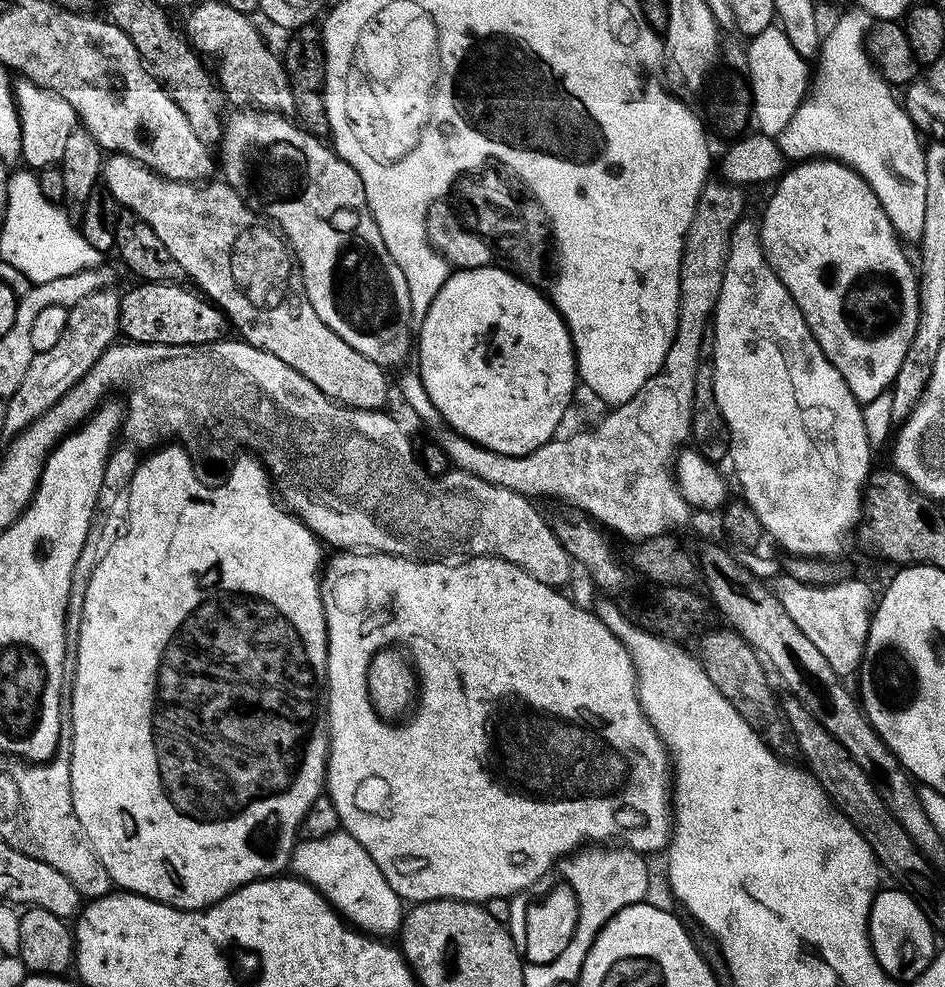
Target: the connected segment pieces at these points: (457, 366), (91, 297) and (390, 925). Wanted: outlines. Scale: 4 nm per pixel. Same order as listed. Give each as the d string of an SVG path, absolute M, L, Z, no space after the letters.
M489 266L487 268L458 268L446 278L442 290L434 298L430 310L426 310L426 318L418 324L418 352L420 348L420 369L418 375L430 402L440 412L440 419L453 433L460 433L468 440L481 448L489 448L490 451L502 455L524 456L552 439L554 428L557 426L562 414L566 413L569 405L573 403L572 394L578 383L576 370L576 349L572 347L572 336L568 333L568 326L560 317L560 312L555 303L547 295L544 296L539 287L529 284L521 276L507 267Z
M107 287L98 289L94 294L86 294L86 298L82 298L82 302L78 302L74 307L68 309L66 330L62 330L58 343L50 346L50 350L42 350L33 355L30 366L26 366L26 375L23 376L22 382L18 382L18 390L14 390L14 398L10 398L10 402L6 406L6 418L2 421L5 437L17 436L23 428L30 427L39 416L46 414L46 410L50 410L50 406L58 403L91 370L94 362L98 362L102 353L117 339L120 332L121 293L112 291L111 287Z
M341 830L333 836L323 836L320 840L297 843L292 850L290 868L299 879L313 884L345 921L351 922L359 931L380 938L391 937L391 932L392 935L399 933L402 923L400 897L390 882L386 882L374 858L370 858L367 850L347 832Z

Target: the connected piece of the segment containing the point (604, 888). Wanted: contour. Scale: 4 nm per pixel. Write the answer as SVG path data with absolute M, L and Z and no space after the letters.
M584 846L567 857L568 878L566 884L577 896L577 926L566 950L562 950L559 963L578 966L586 958L594 938L604 923L618 910L645 899L650 873L641 853L627 846Z

